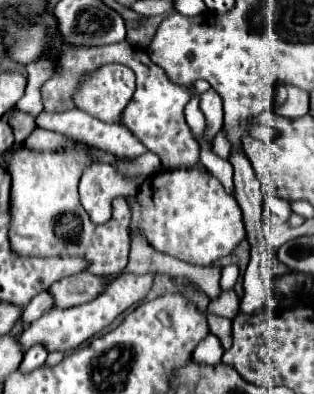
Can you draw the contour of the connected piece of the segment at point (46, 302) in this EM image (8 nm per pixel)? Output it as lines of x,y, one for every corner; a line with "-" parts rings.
44,291
44,293
40,293
38,297
34,297
34,299
24,307
22,321
24,321
26,325
30,325
30,323
36,321
38,317
42,317
48,309
52,309
52,297

